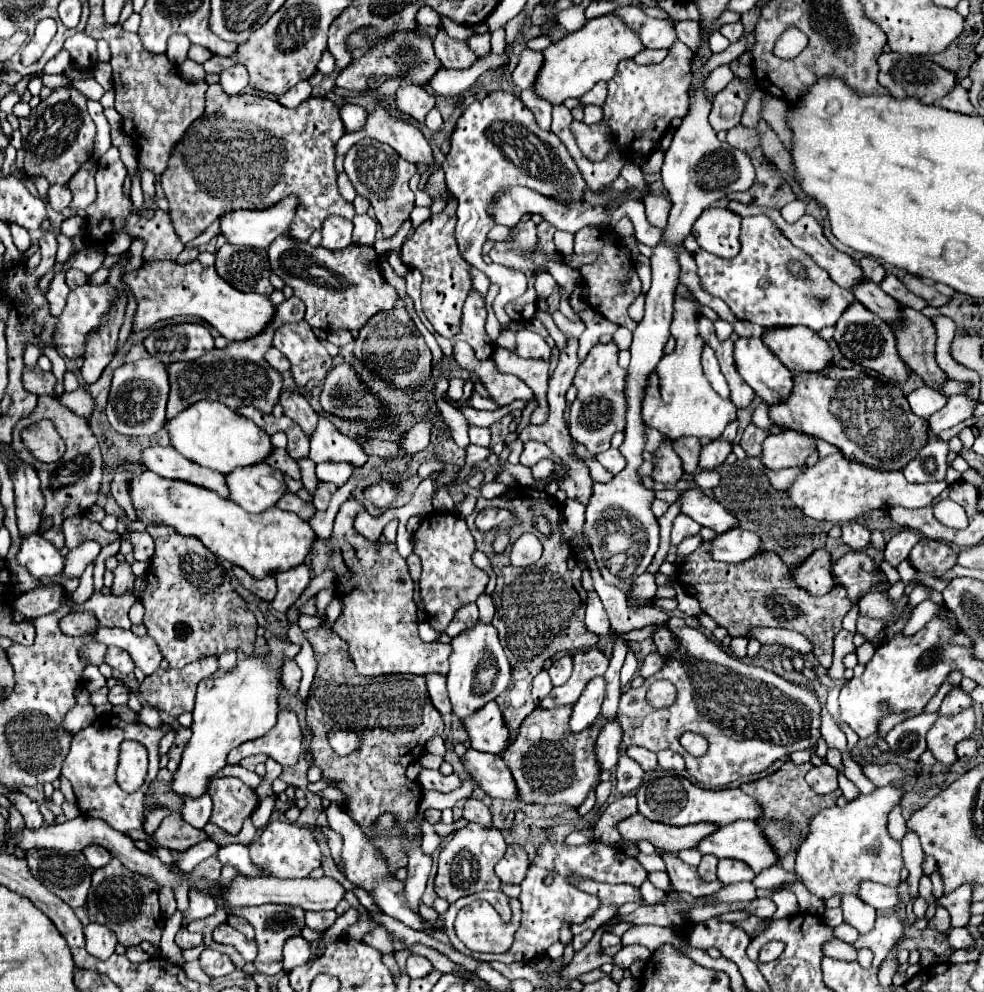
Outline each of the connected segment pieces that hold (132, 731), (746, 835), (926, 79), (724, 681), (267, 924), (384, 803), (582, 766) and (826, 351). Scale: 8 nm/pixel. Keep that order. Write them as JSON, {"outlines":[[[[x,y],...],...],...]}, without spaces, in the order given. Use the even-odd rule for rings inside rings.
{"outlines":[[[[102,715],[90,727],[86,727],[78,735],[74,735],[70,751],[68,751],[68,755],[62,763],[62,775],[66,779],[70,779],[82,815],[102,819],[110,827],[124,831],[124,833],[132,831],[132,829],[142,829],[142,823],[144,823],[144,793],[158,773],[158,761],[160,761],[158,741],[170,729],[172,729],[170,723],[162,723],[158,729],[152,729],[152,727],[142,725],[142,723],[122,721],[118,715]],[[126,739],[138,741],[148,749],[148,779],[134,793],[124,793],[116,783],[120,743],[126,741]]],[[[738,821],[720,827],[708,839],[700,841],[698,851],[716,855],[718,859],[730,857],[744,861],[756,875],[768,867],[780,865],[780,857],[754,821]]],[[[882,53],[878,59],[880,65],[880,75],[878,81],[886,89],[890,89],[892,97],[896,99],[906,99],[906,97],[916,97],[920,103],[934,105],[934,101],[942,99],[952,91],[956,85],[956,75],[934,61],[920,57],[920,55],[900,55],[900,53]]],[[[676,617],[676,619],[678,621],[668,619],[666,625],[672,631],[674,639],[678,641],[678,649],[674,653],[670,653],[666,657],[666,665],[656,675],[652,675],[654,681],[668,679],[676,685],[676,689],[678,689],[676,703],[670,709],[660,709],[660,711],[646,705],[646,691],[650,687],[648,683],[644,683],[638,689],[628,689],[626,693],[622,693],[622,699],[620,699],[620,709],[618,709],[620,721],[618,723],[622,727],[622,741],[620,741],[620,755],[618,755],[618,769],[616,769],[616,779],[618,779],[616,789],[622,795],[632,793],[636,787],[640,787],[640,783],[644,779],[644,771],[636,771],[636,761],[632,761],[626,755],[626,749],[630,745],[640,745],[654,753],[658,753],[662,749],[672,749],[672,751],[680,753],[686,761],[686,771],[698,783],[704,783],[712,789],[724,789],[726,785],[742,779],[742,777],[766,771],[774,761],[788,757],[794,751],[806,751],[806,749],[814,749],[818,745],[820,725],[822,725],[820,723],[820,701],[810,687],[790,683],[784,677],[780,677],[768,669],[742,663],[740,659],[728,655],[722,647],[718,647],[712,639],[708,639],[698,629],[688,627],[684,623],[684,619],[680,619],[680,617]],[[686,731],[694,731],[694,733],[700,733],[702,737],[706,737],[708,751],[702,757],[692,757],[680,745],[680,735]]],[[[264,905],[264,907],[236,907],[236,913],[244,917],[256,931],[256,941],[258,941],[258,957],[254,961],[256,971],[262,975],[278,975],[282,971],[282,949],[284,943],[292,937],[302,935],[302,929],[306,927],[304,921],[304,911],[300,907],[292,905]]],[[[312,629],[312,631],[306,631],[304,635],[306,635],[306,639],[310,641],[310,645],[314,647],[314,655],[316,655],[316,661],[318,661],[318,671],[316,671],[316,675],[314,675],[314,683],[312,683],[310,699],[308,699],[308,709],[306,709],[306,711],[308,711],[308,713],[306,713],[306,725],[308,725],[308,729],[312,731],[312,743],[310,743],[310,749],[312,749],[312,761],[314,761],[314,765],[318,765],[318,767],[322,769],[322,777],[324,777],[324,779],[334,781],[336,787],[346,795],[346,803],[342,805],[342,809],[344,809],[344,811],[352,817],[352,821],[356,821],[358,825],[374,825],[376,819],[378,819],[384,811],[394,813],[396,819],[398,819],[398,823],[412,819],[412,815],[416,815],[416,805],[418,805],[420,799],[422,799],[422,787],[420,787],[420,783],[410,781],[410,779],[406,777],[406,767],[412,765],[414,761],[418,761],[418,759],[422,757],[422,753],[424,753],[424,745],[428,743],[430,737],[434,737],[434,735],[442,735],[442,731],[444,731],[442,715],[436,711],[436,707],[432,707],[432,701],[428,699],[426,677],[418,677],[418,675],[380,675],[380,677],[362,677],[362,675],[356,673],[356,667],[354,667],[350,655],[348,655],[348,643],[346,643],[344,639],[340,639],[334,631]],[[332,727],[334,727],[334,729],[342,729],[342,731],[354,731],[354,733],[360,733],[358,737],[362,739],[362,745],[360,745],[356,751],[352,751],[352,755],[350,755],[350,753],[344,755],[344,757],[336,755],[334,749],[330,749],[330,745],[328,745],[328,733],[332,731]]],[[[572,707],[532,711],[520,725],[516,741],[502,755],[504,763],[512,771],[512,777],[516,779],[520,799],[524,803],[564,803],[570,807],[580,807],[590,787],[598,781],[600,771],[596,767],[594,741],[600,727],[588,727],[586,731],[572,735],[572,731],[568,731],[570,715]]],[[[808,327],[766,331],[762,341],[792,373],[822,373],[832,365],[832,349],[828,341],[814,331],[808,331]]]]}

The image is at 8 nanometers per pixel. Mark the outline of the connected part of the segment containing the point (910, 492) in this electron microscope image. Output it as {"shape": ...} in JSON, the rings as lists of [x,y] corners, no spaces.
{"shape":[[[834,453],[828,457],[820,457],[814,467],[808,467],[802,475],[798,475],[794,483],[786,489],[786,493],[794,501],[794,505],[814,521],[848,523],[858,521],[870,511],[888,511],[892,507],[926,507],[936,495],[940,495],[940,491],[944,491],[946,485],[946,481],[909,483],[904,479],[902,471],[876,471],[872,467],[844,459],[840,453]]]}

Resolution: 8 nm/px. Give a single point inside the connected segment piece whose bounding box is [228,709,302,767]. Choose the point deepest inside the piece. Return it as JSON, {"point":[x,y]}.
{"point":[282,743]}

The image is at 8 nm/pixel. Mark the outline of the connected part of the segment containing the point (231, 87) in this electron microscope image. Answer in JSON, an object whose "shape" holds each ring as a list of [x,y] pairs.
{"shape":[[[226,69],[220,73],[219,84],[228,95],[236,95],[246,87],[248,73],[244,69]]]}

